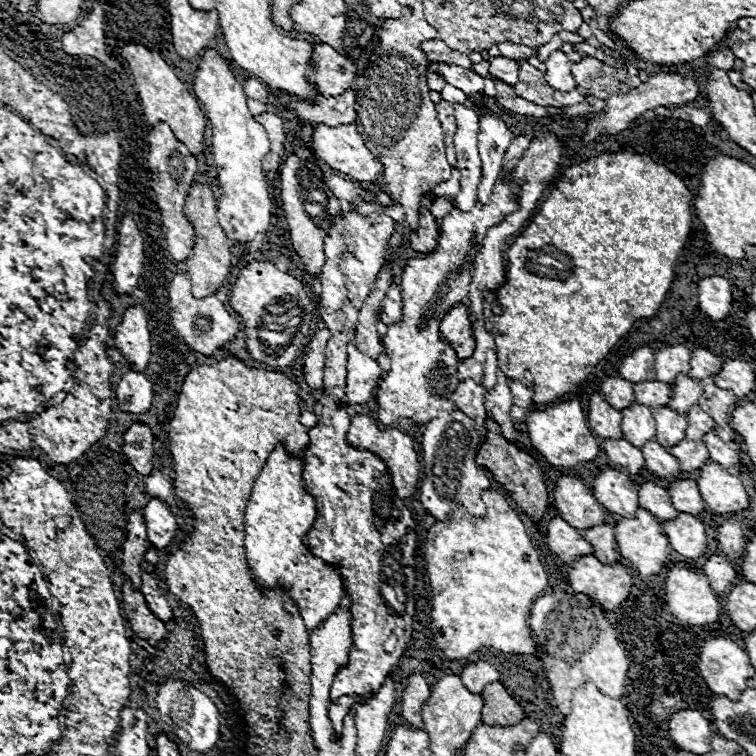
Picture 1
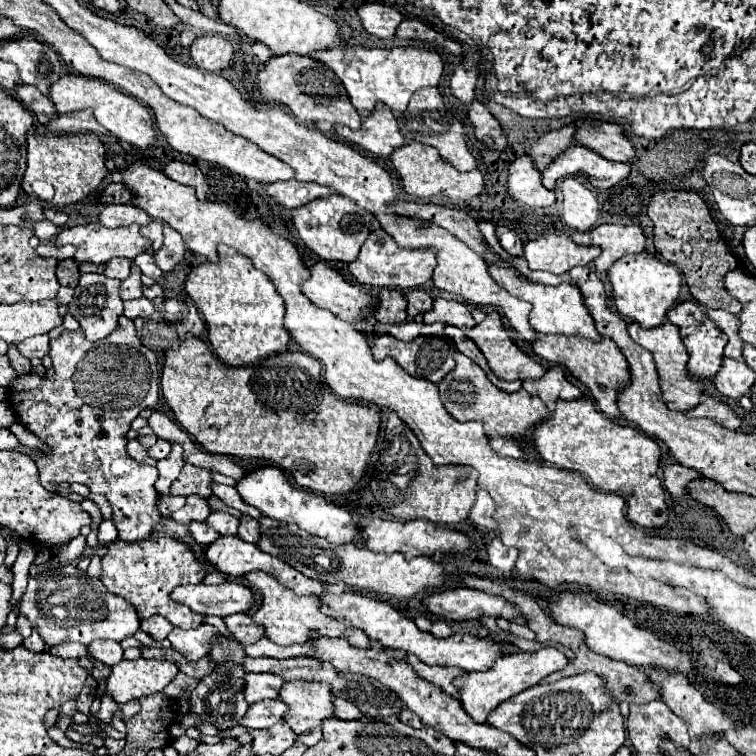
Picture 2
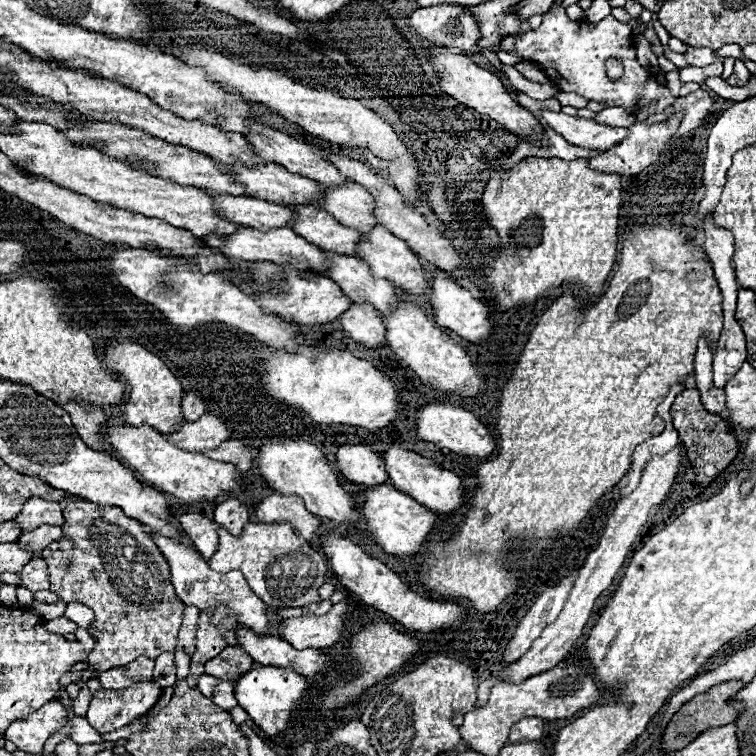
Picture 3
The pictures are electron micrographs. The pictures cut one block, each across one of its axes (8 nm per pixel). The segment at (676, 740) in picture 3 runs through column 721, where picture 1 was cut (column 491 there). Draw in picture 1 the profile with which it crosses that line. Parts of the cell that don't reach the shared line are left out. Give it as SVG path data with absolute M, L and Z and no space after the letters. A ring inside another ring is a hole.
M500 682L488 684L482 692L482 698L486 700L482 708L482 722L488 726L514 726L524 718L522 706Z

